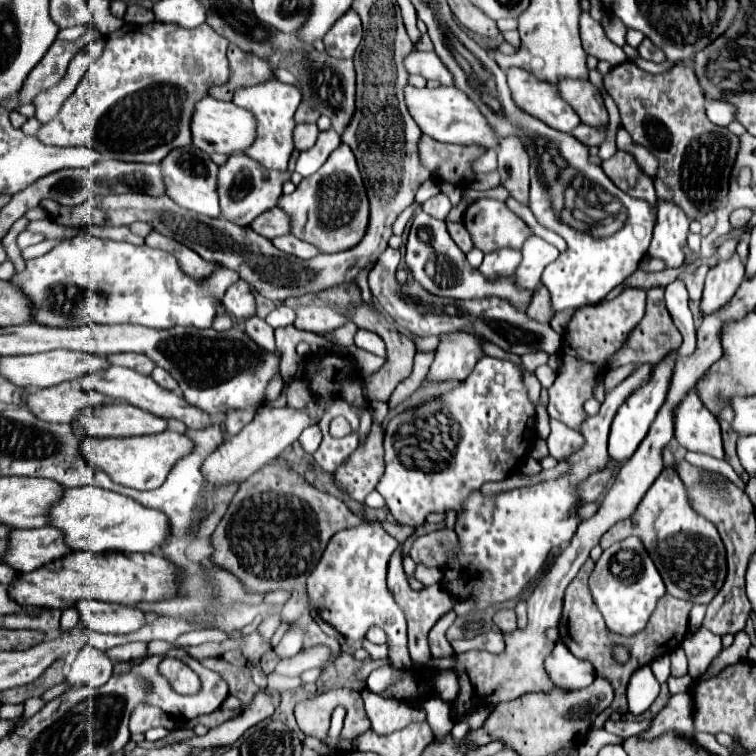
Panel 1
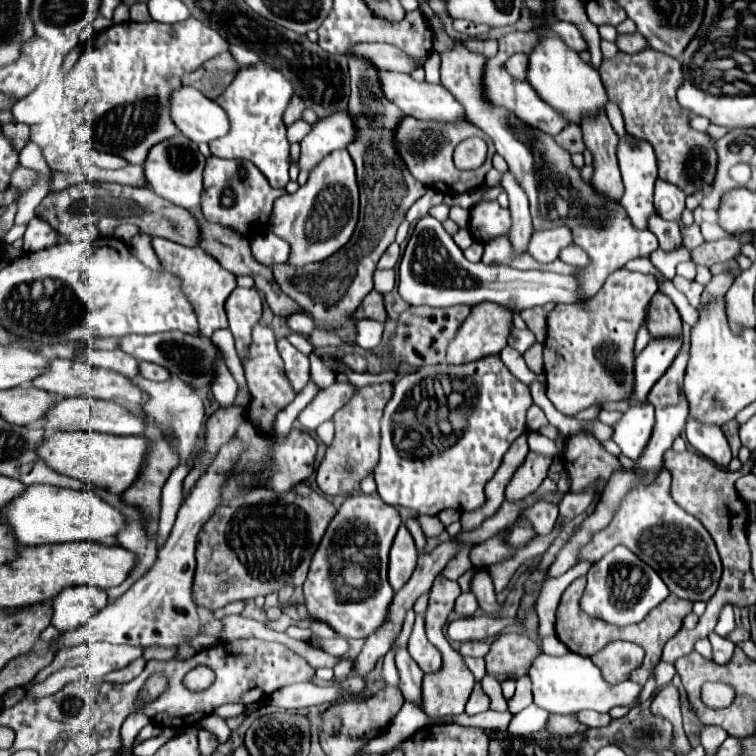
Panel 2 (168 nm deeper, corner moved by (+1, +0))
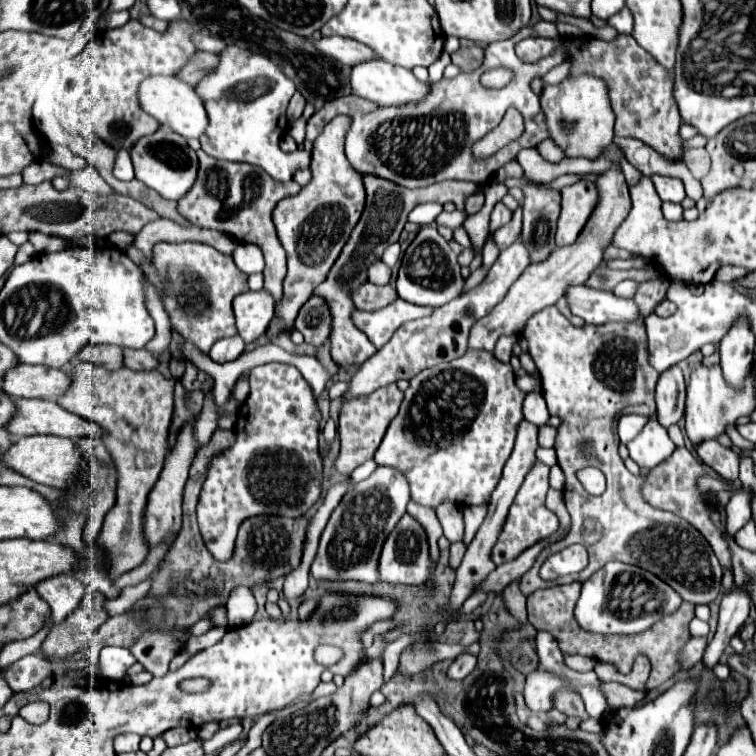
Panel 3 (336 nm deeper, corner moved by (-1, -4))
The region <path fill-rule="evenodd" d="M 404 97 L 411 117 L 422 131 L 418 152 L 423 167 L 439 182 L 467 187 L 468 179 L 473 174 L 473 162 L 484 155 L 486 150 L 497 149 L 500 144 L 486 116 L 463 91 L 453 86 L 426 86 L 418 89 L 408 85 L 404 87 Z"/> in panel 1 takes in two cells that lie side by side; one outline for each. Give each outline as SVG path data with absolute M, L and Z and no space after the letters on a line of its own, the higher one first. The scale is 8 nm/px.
M413 85L404 87L404 97L407 109L417 123L422 134L432 137L435 141L450 144L478 145L485 150L497 149L500 144L494 128L488 124L486 116L482 115L477 105L453 86L438 85L436 88L429 86L418 89Z
M421 134L418 152L421 164L434 179L467 187L468 179L473 174L473 162L484 155L486 150L478 145L441 143Z

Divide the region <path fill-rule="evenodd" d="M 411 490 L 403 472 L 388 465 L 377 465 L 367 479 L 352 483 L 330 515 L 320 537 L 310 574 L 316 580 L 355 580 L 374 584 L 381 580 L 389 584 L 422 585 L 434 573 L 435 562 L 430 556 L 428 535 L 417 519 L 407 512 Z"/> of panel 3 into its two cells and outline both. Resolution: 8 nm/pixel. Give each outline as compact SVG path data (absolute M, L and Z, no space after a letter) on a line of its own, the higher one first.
M377 465L367 479L352 483L330 515L320 537L310 574L316 580L355 580L374 584L380 580L377 570L380 550L396 523L407 512L411 490L403 472L388 465Z
M406 512L386 537L380 550L377 564L380 580L389 584L422 585L434 573L435 564L430 556L426 530L417 519Z

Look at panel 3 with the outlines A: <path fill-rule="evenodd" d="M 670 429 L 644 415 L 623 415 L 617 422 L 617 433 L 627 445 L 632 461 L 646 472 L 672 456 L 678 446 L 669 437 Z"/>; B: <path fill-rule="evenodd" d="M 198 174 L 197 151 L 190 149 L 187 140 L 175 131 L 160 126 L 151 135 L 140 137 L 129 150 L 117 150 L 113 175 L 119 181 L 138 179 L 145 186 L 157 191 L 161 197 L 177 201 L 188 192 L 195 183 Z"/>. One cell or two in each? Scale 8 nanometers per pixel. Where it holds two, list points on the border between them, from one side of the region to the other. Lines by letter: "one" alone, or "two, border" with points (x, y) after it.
A: two, border (649, 419), (640, 432), (627, 444)
B: two, border (128, 150), (128, 158), (133, 166), (135, 177)

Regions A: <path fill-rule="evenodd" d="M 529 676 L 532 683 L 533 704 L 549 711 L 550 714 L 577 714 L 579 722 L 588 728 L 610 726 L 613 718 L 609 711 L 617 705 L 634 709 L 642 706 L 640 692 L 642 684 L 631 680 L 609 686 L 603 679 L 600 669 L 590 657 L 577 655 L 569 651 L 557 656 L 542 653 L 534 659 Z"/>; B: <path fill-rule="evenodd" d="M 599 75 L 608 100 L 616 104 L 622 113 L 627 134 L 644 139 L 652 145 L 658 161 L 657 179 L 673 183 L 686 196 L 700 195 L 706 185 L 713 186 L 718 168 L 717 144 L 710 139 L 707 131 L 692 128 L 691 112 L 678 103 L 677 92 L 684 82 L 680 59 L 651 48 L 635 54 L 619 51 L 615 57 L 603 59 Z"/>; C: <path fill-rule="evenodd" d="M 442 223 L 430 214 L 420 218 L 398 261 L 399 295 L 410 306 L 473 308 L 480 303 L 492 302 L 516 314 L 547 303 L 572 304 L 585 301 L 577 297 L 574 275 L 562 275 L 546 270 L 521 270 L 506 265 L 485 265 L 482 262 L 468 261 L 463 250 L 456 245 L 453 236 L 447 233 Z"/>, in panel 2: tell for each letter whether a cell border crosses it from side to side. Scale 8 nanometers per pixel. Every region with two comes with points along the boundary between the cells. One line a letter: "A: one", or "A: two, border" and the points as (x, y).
A: two, border (576, 713), (582, 709), (608, 713)
B: one
C: one

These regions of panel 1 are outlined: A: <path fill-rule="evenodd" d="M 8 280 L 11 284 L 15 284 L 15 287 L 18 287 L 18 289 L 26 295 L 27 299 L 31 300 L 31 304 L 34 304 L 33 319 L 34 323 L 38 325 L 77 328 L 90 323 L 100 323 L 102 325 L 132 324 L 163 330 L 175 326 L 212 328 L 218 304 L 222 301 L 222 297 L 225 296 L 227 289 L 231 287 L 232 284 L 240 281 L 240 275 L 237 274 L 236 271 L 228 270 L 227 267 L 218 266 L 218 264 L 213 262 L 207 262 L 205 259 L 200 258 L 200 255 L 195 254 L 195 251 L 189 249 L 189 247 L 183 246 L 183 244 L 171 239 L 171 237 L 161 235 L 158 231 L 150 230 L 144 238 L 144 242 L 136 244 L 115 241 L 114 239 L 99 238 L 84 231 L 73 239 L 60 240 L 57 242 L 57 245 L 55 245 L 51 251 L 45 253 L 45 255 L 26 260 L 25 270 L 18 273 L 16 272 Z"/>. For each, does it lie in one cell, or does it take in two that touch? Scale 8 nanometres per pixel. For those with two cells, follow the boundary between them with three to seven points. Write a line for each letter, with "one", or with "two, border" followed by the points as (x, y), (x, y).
A: two, border (142, 243), (170, 252), (176, 258), (178, 266), (194, 279), (204, 279), (218, 267)

